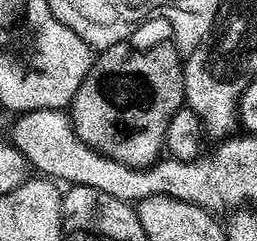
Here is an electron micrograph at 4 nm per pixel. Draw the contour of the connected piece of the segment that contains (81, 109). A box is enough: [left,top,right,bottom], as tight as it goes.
[70,42,185,166]

